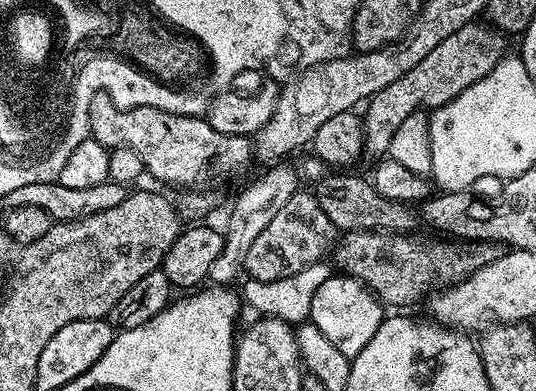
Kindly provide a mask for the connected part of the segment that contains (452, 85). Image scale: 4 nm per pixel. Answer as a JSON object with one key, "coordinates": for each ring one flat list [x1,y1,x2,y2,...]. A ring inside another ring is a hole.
{"coordinates":[[485,21,463,25,459,33,451,33,451,37,439,41,439,45,435,45,435,49,431,49,431,53,427,53,427,57,419,61,419,65,415,65,415,69,407,69,407,73,403,73,399,81,391,81,387,89,379,89,379,93,367,100,364,108,366,111,363,111,364,154,373,155,372,157,384,156,391,145,391,137,395,137,395,129,399,129,399,125,403,125,407,117,422,109,440,109,455,97,459,97,463,89,487,77,487,73,491,73,491,69,495,69,495,65,499,65,499,61,506,58,505,42,506,36]]}

